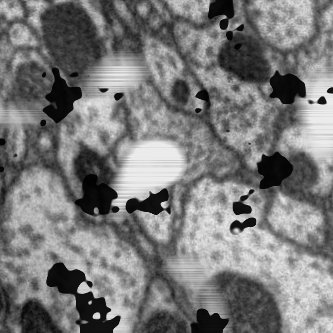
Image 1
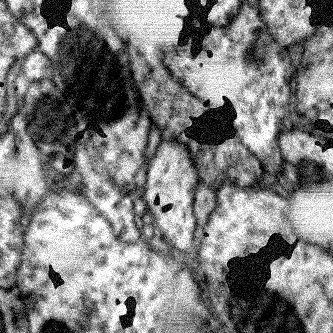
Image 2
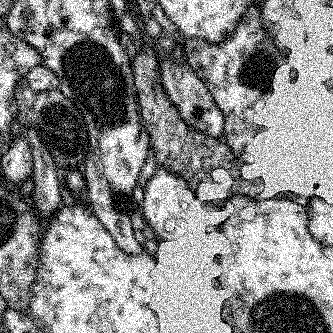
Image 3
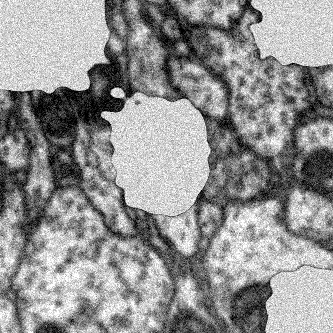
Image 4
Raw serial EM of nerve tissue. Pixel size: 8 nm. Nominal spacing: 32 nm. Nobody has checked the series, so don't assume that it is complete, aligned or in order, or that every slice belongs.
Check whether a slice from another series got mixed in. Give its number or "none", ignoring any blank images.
none

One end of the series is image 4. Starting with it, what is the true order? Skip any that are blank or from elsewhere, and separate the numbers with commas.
4, 2, 3, 1

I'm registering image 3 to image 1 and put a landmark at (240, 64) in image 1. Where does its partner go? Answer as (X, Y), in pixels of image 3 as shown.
(257, 81)

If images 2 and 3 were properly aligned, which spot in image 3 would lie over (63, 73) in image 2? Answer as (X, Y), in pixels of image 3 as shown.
(69, 83)

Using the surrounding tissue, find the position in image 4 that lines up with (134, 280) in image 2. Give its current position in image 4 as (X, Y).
(131, 276)

